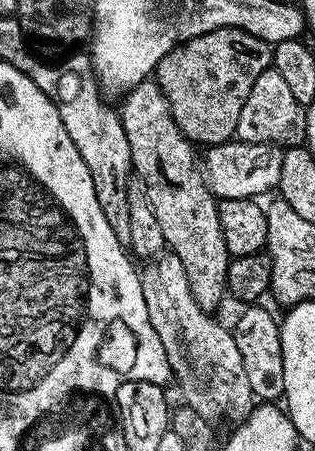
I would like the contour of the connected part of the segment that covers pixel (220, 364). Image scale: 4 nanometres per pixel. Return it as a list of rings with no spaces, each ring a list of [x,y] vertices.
[[[164,253],[144,267],[147,268],[142,268],[141,278],[145,309],[149,309],[149,321],[153,329],[157,329],[157,337],[161,337],[161,345],[165,345],[165,357],[172,366],[174,382],[183,394],[182,402],[210,421],[221,418],[245,420],[252,411],[253,396],[249,389],[249,377],[245,377],[245,365],[241,365],[241,353],[237,350],[234,334],[228,328],[226,331],[215,320],[214,314],[203,311],[197,301],[193,301],[193,293],[189,293],[189,277],[185,277],[185,265],[181,265],[181,257]]]

